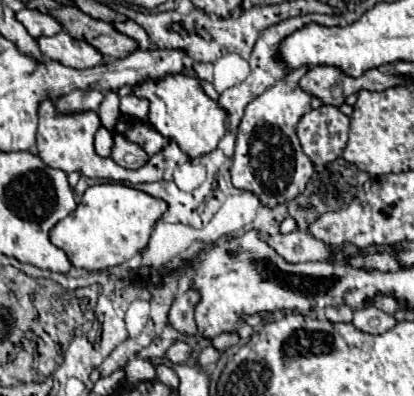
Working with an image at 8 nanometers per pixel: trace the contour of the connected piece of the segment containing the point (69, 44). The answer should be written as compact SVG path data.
M64 30L54 36L40 36L38 48L48 60L56 60L70 68L90 68L104 62L98 50L94 50L88 42L78 42L70 38L70 34L66 34Z

